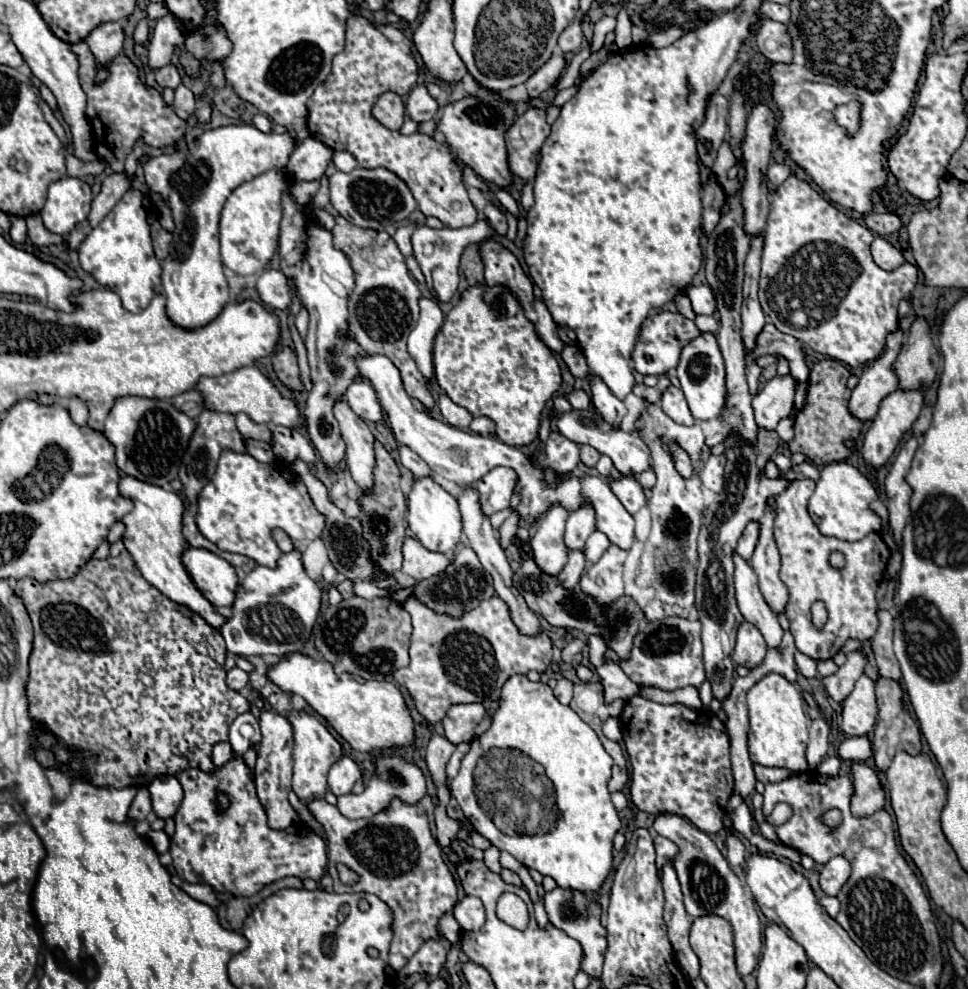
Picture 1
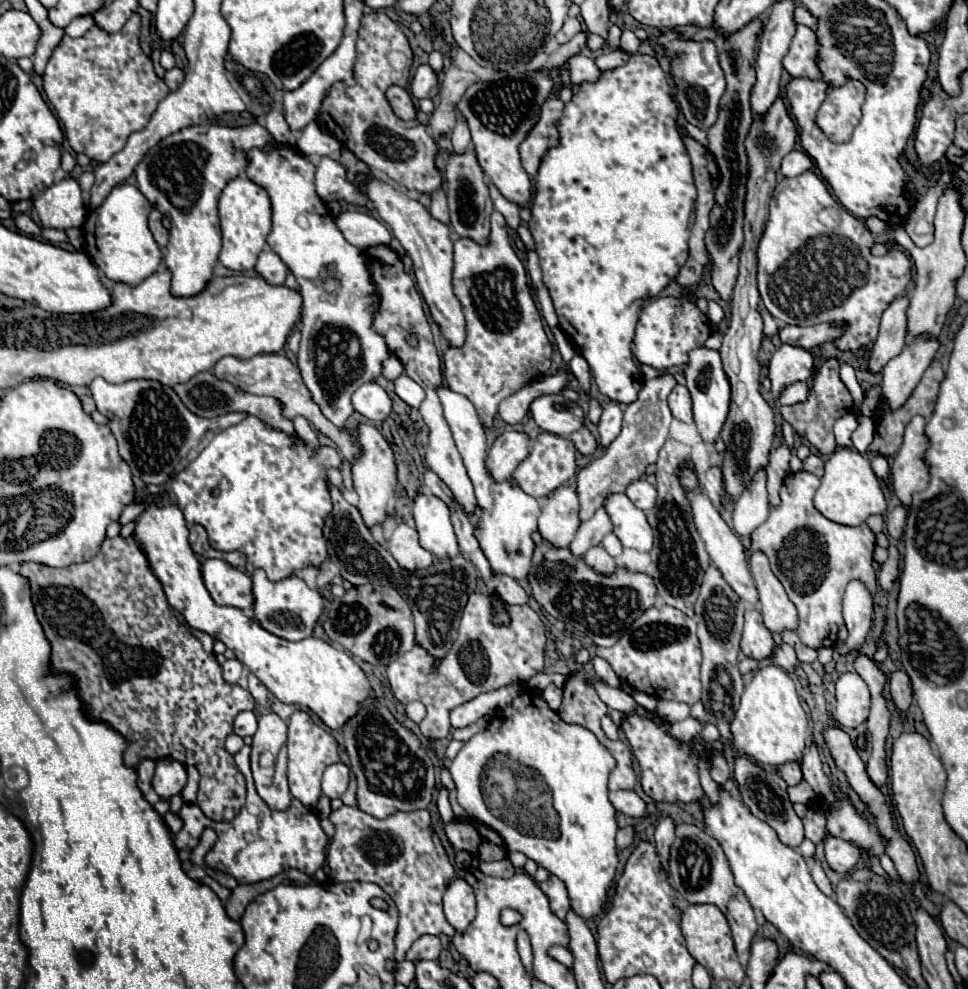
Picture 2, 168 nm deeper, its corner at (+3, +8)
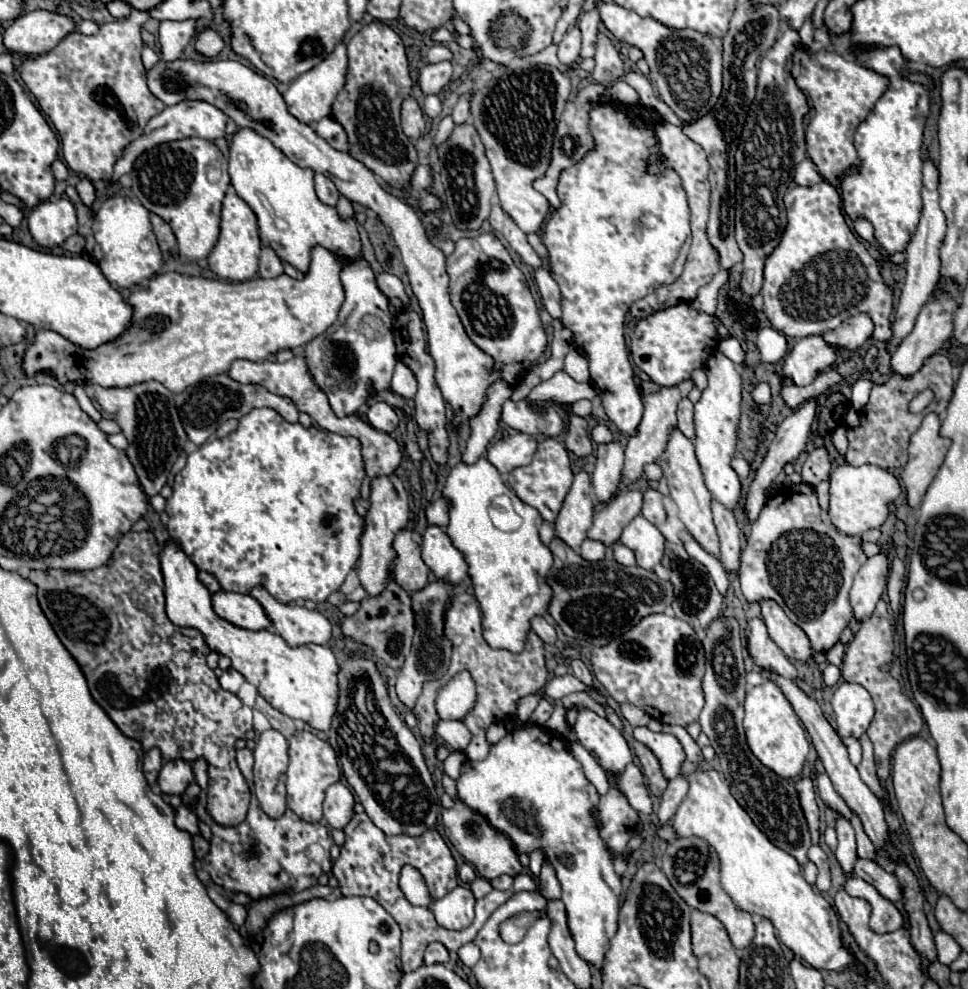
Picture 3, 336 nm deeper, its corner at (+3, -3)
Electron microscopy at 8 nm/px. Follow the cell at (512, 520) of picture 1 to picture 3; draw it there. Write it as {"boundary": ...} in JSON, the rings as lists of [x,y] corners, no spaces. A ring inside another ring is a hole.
{"boundary":[[[459,462],[447,476],[443,498],[449,500],[449,524],[445,532],[469,564],[475,598],[481,606],[483,638],[491,648],[503,648],[517,654],[525,648],[531,618],[545,616],[549,600],[553,598],[553,590],[547,582],[553,554],[539,538],[543,518],[535,508],[521,502],[509,486],[505,486],[501,474],[491,462],[477,462],[473,466]],[[491,504],[501,506],[502,510],[494,507],[489,510]]]}

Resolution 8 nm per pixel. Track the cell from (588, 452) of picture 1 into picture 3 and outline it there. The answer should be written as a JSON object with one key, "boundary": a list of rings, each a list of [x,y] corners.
{"boundary":[[[569,414],[567,430],[565,430],[565,448],[575,456],[583,458],[593,452],[593,442],[589,438],[589,422],[583,416]]]}

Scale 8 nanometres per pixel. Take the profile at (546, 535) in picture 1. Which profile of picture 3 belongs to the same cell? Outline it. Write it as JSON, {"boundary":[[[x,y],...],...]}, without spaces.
{"boundary":[[[577,472],[573,486],[563,502],[563,508],[553,524],[557,528],[557,536],[573,550],[579,548],[593,524],[593,512],[595,504],[591,496],[591,480],[587,472]]]}

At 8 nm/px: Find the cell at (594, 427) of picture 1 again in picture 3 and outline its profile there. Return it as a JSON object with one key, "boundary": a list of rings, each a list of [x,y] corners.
{"boundary":[[[507,400],[501,410],[501,422],[517,432],[531,436],[559,436],[565,430],[565,420],[553,408],[553,402],[533,402],[533,400]]]}

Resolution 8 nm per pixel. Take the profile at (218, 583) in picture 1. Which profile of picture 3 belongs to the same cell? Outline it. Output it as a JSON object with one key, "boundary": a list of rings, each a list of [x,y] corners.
{"boundary":[[[221,590],[213,594],[213,608],[223,620],[245,630],[267,630],[273,626],[263,606],[249,594]]]}

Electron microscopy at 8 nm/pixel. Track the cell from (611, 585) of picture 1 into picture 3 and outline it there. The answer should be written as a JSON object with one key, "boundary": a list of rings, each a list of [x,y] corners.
{"boundary":[[[585,538],[583,540],[583,544],[581,544],[581,556],[585,558],[585,560],[589,560],[589,562],[597,562],[597,560],[603,560],[605,558],[605,544],[601,544],[599,540],[589,540],[589,538]]]}

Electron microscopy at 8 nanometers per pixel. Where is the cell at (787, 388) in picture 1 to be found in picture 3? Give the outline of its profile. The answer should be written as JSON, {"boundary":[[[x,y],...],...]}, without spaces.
{"boundary":[[[823,336],[801,338],[785,356],[783,376],[791,378],[797,386],[807,386],[817,374],[829,370],[837,360],[837,346],[829,344]]]}

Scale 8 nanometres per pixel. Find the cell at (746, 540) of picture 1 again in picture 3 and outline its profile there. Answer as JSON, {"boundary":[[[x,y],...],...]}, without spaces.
{"boundary":[[[809,398],[809,400],[803,402],[791,416],[787,416],[787,418],[779,424],[777,434],[775,434],[775,440],[771,442],[769,452],[767,452],[767,456],[765,456],[761,468],[757,470],[757,474],[755,474],[753,482],[751,482],[751,490],[749,490],[749,494],[747,494],[745,510],[747,510],[747,516],[749,516],[751,522],[759,516],[761,508],[763,508],[765,502],[767,502],[769,484],[777,478],[777,474],[783,470],[783,466],[785,466],[789,460],[795,460],[795,458],[805,450],[805,444],[807,444],[807,440],[809,440],[809,432],[811,432],[811,426],[813,426],[813,422],[815,422],[815,416],[817,416],[817,398]]]}

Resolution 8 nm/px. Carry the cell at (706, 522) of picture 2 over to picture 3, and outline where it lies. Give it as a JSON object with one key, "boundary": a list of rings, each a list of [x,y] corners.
{"boundary":[[[673,428],[669,434],[667,448],[663,450],[659,458],[659,466],[663,468],[663,476],[667,478],[669,492],[673,492],[673,500],[677,504],[677,516],[685,524],[685,528],[691,532],[691,536],[711,554],[719,554],[719,540],[717,540],[717,530],[711,518],[711,492],[707,490],[703,476],[701,476],[701,466],[697,464],[697,456],[693,450],[693,440],[685,438],[679,428]]]}

